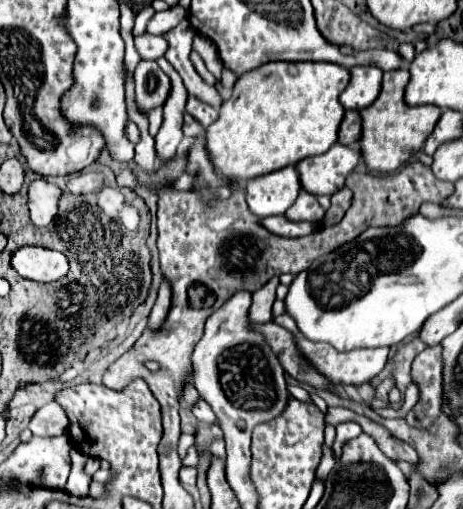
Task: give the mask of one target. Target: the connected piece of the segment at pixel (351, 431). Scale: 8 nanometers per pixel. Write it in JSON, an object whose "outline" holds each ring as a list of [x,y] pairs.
{"outline":[[[347,421],[347,423],[337,425],[337,437],[335,437],[335,445],[333,445],[335,455],[339,457],[339,455],[341,455],[341,445],[343,445],[347,439],[357,437],[359,433],[361,433],[361,427],[359,427],[355,421]]]}

